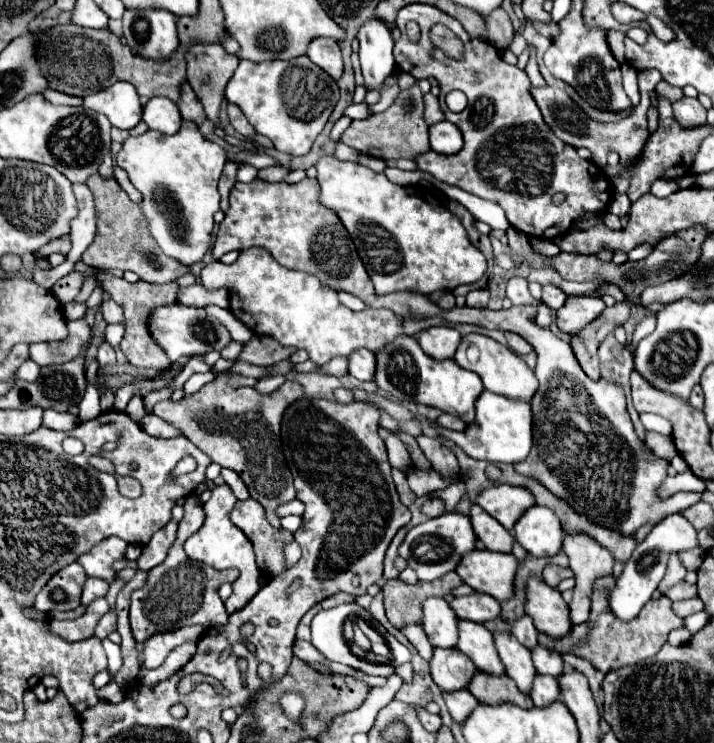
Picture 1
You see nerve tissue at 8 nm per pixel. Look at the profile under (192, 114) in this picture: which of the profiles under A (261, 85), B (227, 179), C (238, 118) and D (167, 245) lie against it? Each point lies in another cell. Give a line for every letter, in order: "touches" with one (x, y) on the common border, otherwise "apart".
A: apart
B: apart
C: apart
D: touches (191, 121)

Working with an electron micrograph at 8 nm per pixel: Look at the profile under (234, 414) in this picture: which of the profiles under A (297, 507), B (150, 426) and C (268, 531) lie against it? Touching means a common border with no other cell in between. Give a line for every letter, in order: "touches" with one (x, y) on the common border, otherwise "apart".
A: touches (283, 504)
B: touches (169, 423)
C: touches (265, 512)

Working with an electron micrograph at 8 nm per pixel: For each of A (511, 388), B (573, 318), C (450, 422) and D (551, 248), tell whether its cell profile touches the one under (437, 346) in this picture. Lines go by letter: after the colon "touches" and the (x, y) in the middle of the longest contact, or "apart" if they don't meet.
A: touches (457, 347)
B: apart
C: apart
D: apart

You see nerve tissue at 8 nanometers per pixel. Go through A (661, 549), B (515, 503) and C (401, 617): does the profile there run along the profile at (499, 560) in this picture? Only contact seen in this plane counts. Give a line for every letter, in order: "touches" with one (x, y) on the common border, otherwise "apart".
A: apart
B: apart
C: touches (459, 576)

